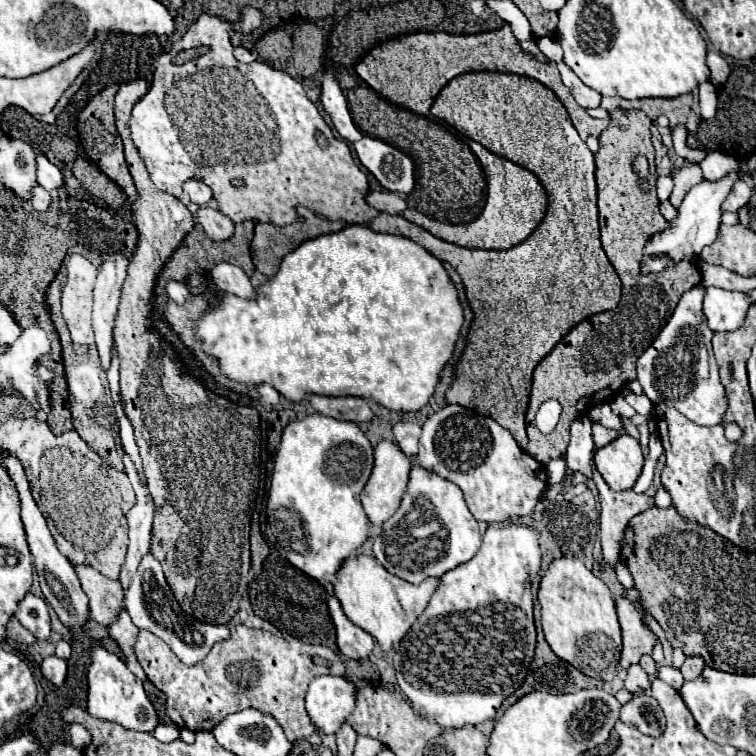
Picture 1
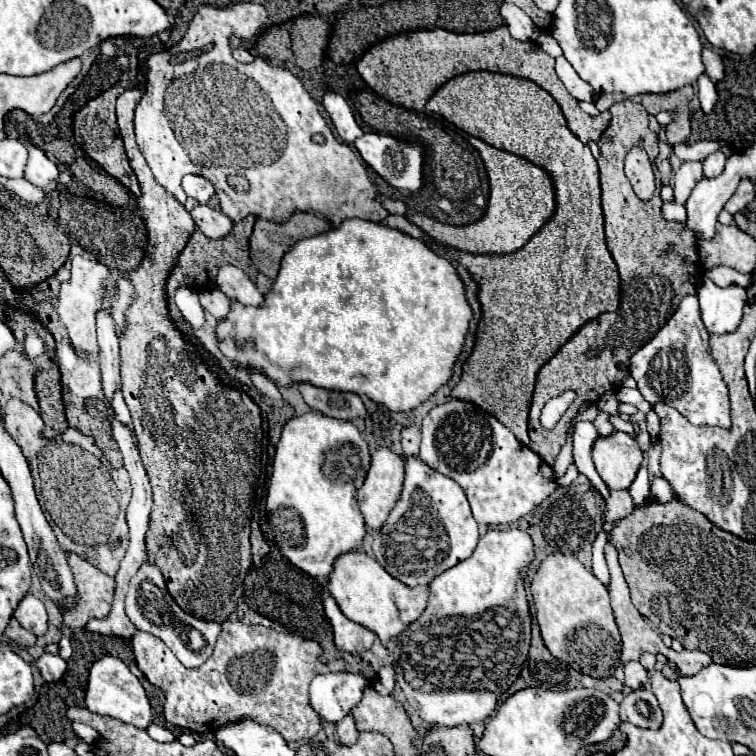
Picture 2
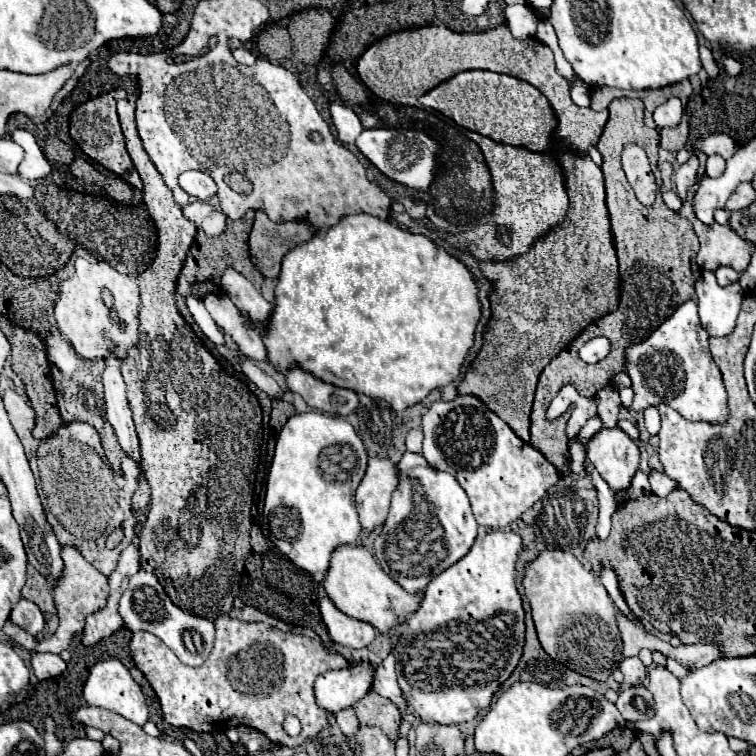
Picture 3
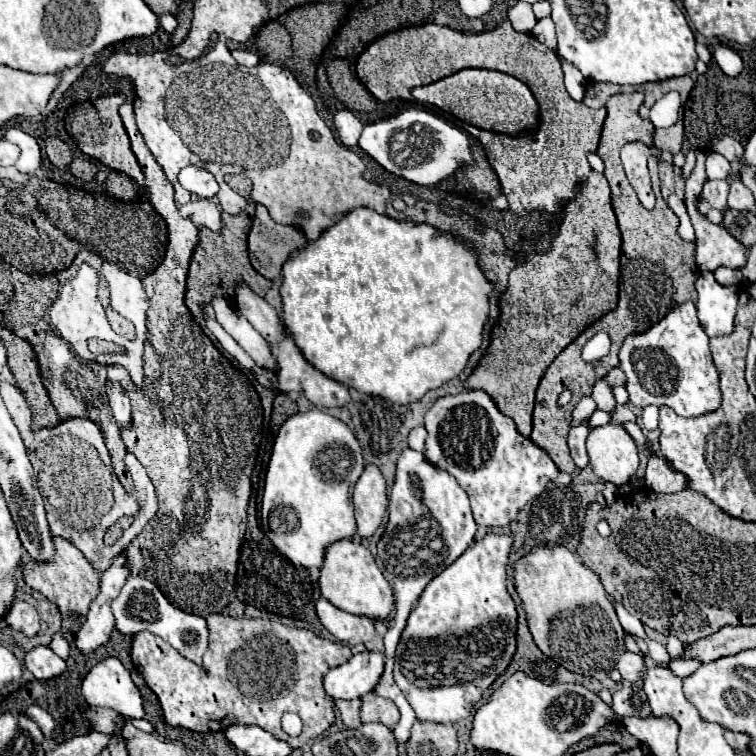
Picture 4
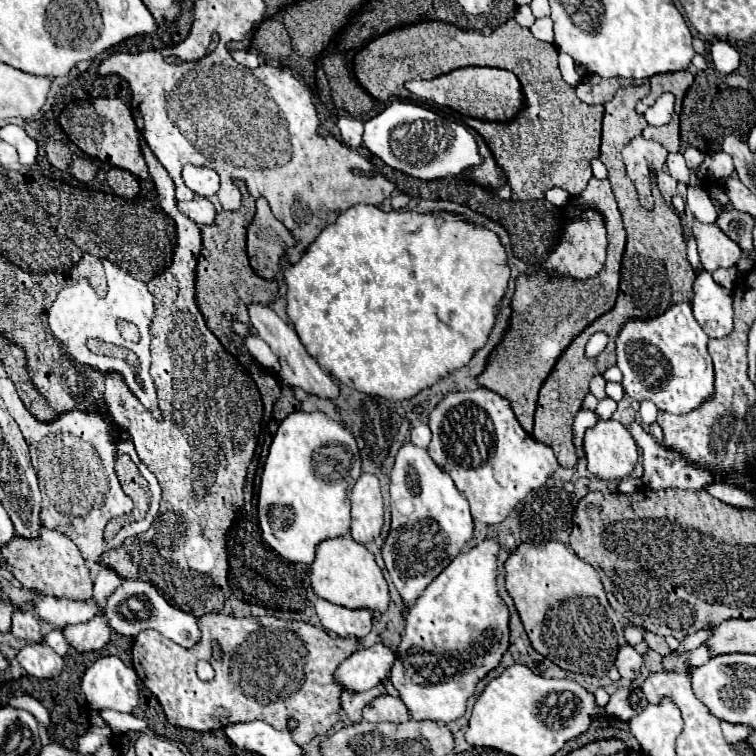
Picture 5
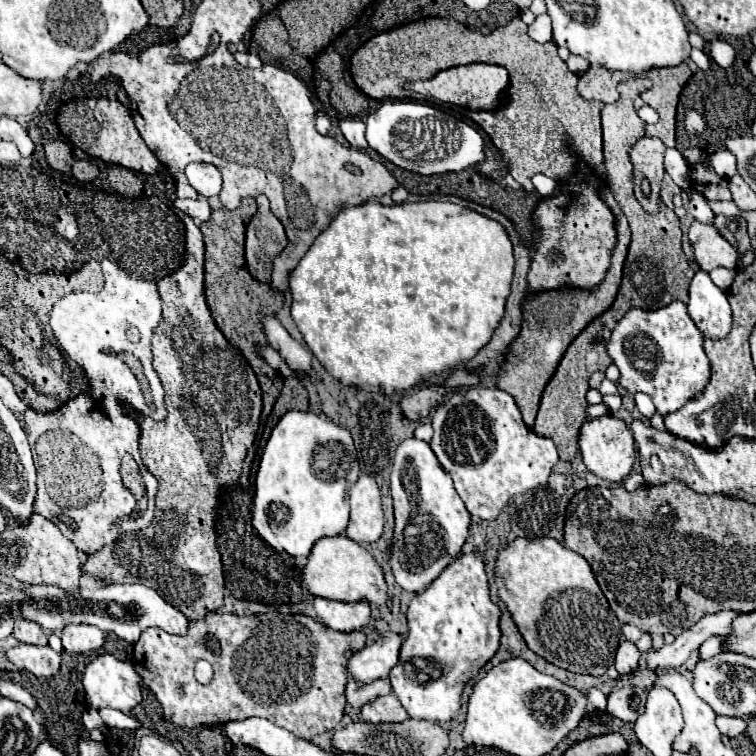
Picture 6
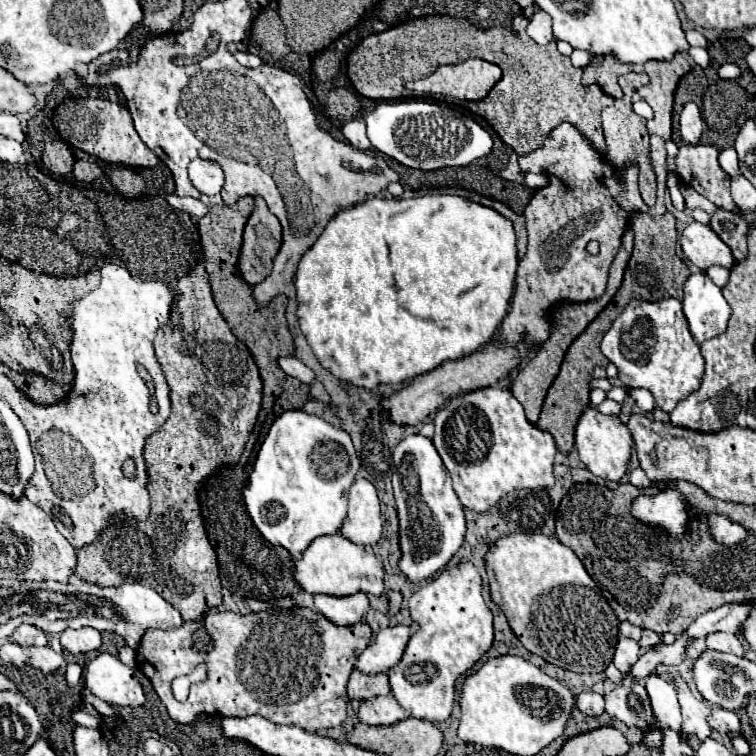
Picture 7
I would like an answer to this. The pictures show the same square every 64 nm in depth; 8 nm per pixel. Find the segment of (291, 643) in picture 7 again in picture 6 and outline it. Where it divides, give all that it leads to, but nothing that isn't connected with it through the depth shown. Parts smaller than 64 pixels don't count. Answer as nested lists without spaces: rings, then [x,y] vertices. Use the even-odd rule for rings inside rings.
[[[210,612],[202,620],[192,620],[186,636],[170,636],[160,628],[144,630],[136,642],[132,662],[136,664],[136,672],[142,676],[142,680],[156,694],[164,714],[176,726],[196,728],[202,724],[226,724],[230,720],[260,716],[294,732],[300,738],[310,740],[312,736],[332,730],[340,724],[346,706],[346,664],[350,656],[364,646],[364,632],[334,632],[308,614],[268,612],[258,616],[236,616],[230,612]],[[202,658],[214,668],[214,678],[208,686],[202,686],[194,680],[194,664]]]

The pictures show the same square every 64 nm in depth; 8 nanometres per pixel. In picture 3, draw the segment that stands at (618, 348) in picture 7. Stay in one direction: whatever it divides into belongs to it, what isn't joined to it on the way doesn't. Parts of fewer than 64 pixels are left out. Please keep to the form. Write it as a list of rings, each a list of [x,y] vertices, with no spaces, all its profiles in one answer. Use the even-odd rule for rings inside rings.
[[[692,300],[684,302],[646,340],[626,348],[626,368],[634,390],[632,410],[664,402],[692,422],[724,422],[728,416],[722,376],[708,350],[708,334],[700,324],[696,302]]]

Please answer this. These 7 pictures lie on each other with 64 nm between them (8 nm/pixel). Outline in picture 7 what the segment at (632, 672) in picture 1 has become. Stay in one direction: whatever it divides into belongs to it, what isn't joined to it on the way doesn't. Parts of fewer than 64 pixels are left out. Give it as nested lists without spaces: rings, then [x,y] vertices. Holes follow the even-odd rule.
[[[620,638],[618,644],[616,644],[616,650],[614,650],[614,664],[618,670],[622,672],[628,672],[632,668],[632,664],[638,660],[640,656],[640,646],[638,642],[630,640],[630,638]]]

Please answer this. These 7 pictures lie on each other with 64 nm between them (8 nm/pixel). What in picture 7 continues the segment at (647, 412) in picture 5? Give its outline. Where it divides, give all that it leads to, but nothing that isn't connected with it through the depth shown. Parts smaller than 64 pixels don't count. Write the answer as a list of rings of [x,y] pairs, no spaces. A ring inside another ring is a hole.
[[[644,388],[630,390],[630,396],[636,400],[636,404],[640,406],[642,412],[650,412],[654,408],[654,396],[650,392],[646,392]]]

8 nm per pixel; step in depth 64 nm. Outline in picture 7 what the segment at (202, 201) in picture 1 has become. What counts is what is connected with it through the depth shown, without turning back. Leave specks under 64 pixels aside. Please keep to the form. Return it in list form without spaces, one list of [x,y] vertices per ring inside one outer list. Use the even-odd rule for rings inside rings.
[[[196,158],[188,166],[188,174],[190,174],[190,182],[200,190],[200,194],[214,196],[220,194],[224,186],[224,172],[218,162]]]

